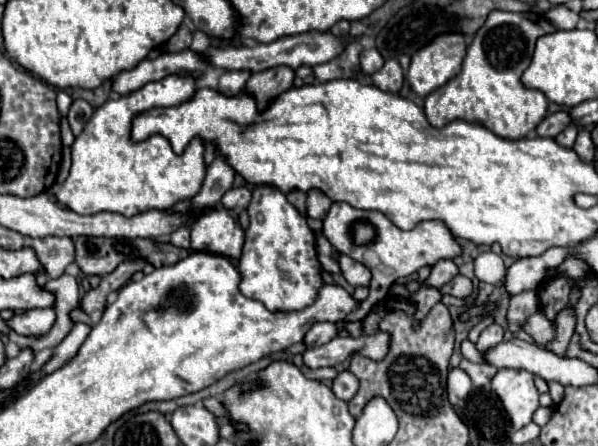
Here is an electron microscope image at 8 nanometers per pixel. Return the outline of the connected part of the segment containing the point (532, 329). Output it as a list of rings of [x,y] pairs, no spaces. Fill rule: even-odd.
[[[537,312],[533,316],[529,316],[527,324],[525,324],[525,330],[533,336],[533,340],[541,346],[545,346],[547,342],[553,342],[555,340],[555,324],[553,320],[549,320],[545,314]]]

